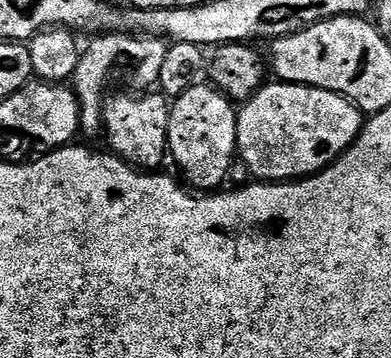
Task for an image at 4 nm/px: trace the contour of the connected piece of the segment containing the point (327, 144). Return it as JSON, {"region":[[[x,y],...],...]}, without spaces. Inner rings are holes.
{"region":[[[272,81],[267,85],[260,88],[251,99],[247,100],[239,108],[237,114],[237,152],[238,159],[244,162],[251,174],[255,176],[257,180],[267,181],[270,183],[283,183],[285,181],[291,181],[294,179],[307,179],[309,175],[316,175],[322,169],[326,169],[334,162],[336,158],[343,153],[347,147],[352,146],[352,142],[360,136],[360,128],[362,126],[362,112],[356,104],[350,102],[348,99],[343,99],[338,93],[333,91],[327,91],[326,89],[318,89],[317,87],[305,87],[303,83],[286,83],[283,81]]]}

